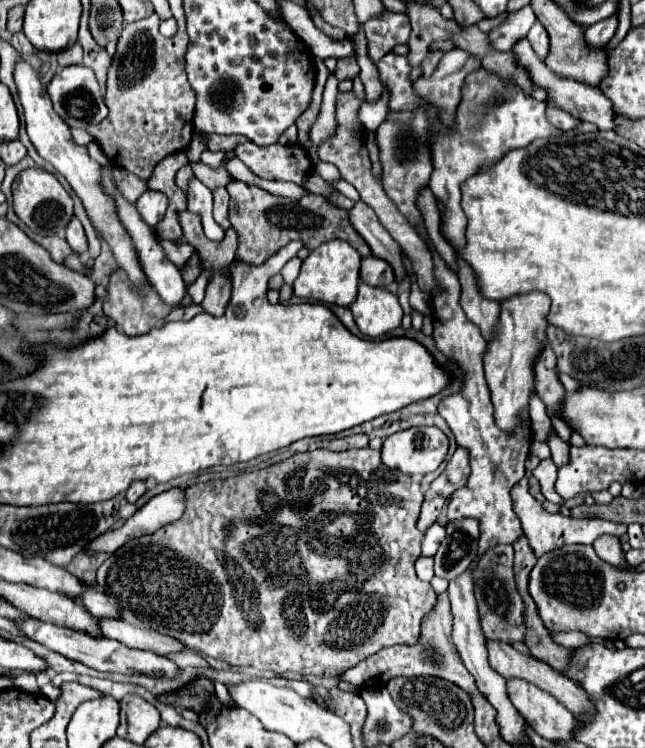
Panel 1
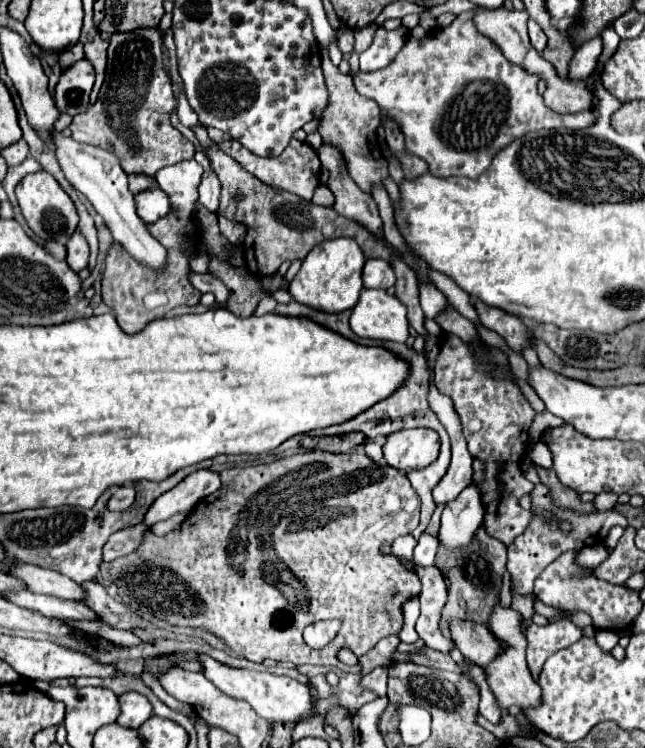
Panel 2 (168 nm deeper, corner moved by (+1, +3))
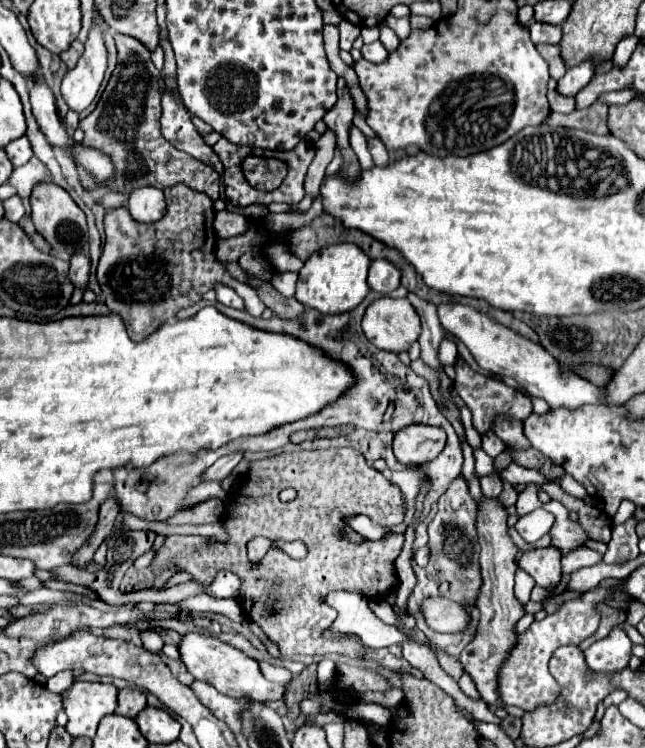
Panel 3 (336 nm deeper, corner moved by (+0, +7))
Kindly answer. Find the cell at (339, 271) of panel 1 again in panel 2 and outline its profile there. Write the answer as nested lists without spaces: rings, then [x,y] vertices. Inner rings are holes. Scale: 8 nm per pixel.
[[[352,238],[324,240],[304,258],[300,272],[288,286],[288,292],[294,296],[296,302],[310,306],[314,310],[332,312],[332,314],[352,310],[360,298],[364,262],[366,258],[360,246]]]

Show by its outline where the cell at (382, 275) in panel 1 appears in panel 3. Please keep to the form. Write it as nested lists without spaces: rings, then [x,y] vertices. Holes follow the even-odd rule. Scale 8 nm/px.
[[[375,260],[369,266],[369,288],[379,294],[389,294],[399,286],[399,270],[389,260]]]

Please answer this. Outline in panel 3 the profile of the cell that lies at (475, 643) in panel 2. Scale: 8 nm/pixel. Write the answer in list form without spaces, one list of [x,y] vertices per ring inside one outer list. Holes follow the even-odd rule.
[[[427,598],[421,604],[427,624],[437,632],[465,632],[471,624],[471,614],[447,598]]]

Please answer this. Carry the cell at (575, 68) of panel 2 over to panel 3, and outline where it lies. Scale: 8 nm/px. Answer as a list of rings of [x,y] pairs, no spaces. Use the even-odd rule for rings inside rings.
[[[583,60],[581,64],[567,68],[567,74],[557,82],[557,92],[565,96],[575,96],[593,78],[593,60]]]

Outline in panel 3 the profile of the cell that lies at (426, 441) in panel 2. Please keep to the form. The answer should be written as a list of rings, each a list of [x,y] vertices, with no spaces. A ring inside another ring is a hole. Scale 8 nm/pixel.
[[[411,424],[401,428],[393,438],[395,458],[405,466],[425,464],[445,448],[445,432],[429,424]]]

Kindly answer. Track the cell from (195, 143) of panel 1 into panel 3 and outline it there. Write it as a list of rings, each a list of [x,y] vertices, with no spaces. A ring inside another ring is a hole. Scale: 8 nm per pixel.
[[[175,184],[163,190],[167,194],[167,212],[155,224],[133,220],[127,208],[115,208],[105,214],[105,248],[97,266],[97,280],[103,290],[105,304],[119,314],[127,326],[131,340],[147,338],[161,322],[173,318],[181,308],[189,308],[211,290],[217,280],[235,288],[245,300],[245,310],[251,316],[261,316],[265,304],[257,292],[231,278],[223,264],[215,258],[215,230],[213,230],[213,200],[189,188]]]

